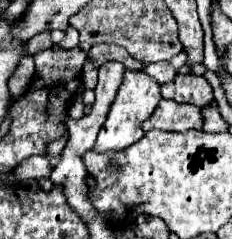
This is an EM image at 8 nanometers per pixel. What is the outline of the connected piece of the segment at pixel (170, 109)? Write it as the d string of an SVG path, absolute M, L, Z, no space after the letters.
M162 99L152 113L150 119L144 121L144 129L160 129L160 131L190 131L190 129L202 129L204 117L202 109L196 105L186 103L174 103L172 99Z

